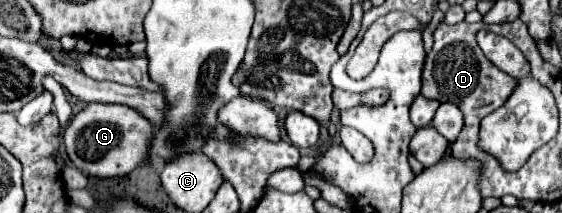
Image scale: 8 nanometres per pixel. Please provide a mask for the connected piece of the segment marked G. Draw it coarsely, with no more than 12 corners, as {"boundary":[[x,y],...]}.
{"boundary":[[88,104],[64,130],[84,174],[148,162],[152,124],[124,104]]}

